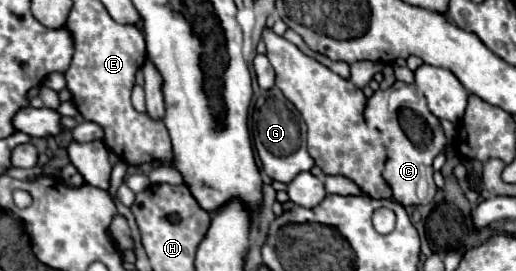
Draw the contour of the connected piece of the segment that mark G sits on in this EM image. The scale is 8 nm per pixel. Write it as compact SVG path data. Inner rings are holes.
M271 94L261 108L255 108L255 120L257 122L253 130L253 142L267 176L289 184L299 172L311 170L315 166L315 160L311 160L311 154L307 152L305 122L293 114L281 94Z

